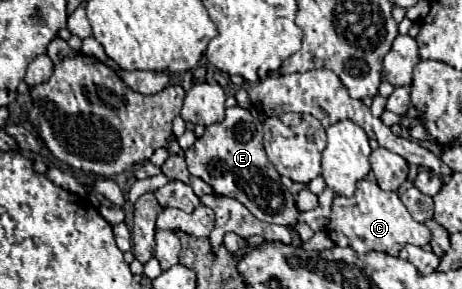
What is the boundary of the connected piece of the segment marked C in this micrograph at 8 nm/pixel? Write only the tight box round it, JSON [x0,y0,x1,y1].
[327,179,431,255]

